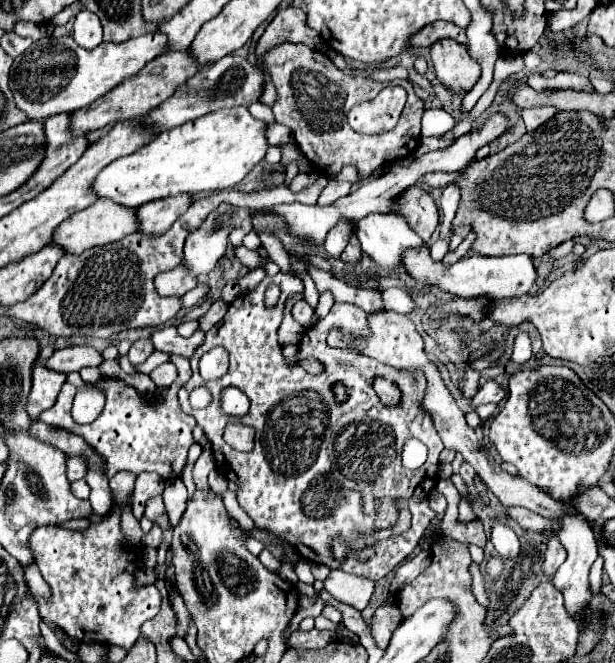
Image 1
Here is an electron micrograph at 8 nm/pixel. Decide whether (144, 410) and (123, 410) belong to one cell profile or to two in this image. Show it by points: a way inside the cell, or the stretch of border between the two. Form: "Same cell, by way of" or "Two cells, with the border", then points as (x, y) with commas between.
Same cell, by way of (124, 409)

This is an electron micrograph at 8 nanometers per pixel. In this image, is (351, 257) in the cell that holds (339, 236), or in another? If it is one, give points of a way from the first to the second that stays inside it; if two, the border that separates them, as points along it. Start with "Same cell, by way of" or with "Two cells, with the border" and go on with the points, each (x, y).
Two cells, with the border (340, 258), (343, 251), (345, 251), (345, 247), (347, 247), (347, 245), (349, 244), (351, 234), (354, 232)

